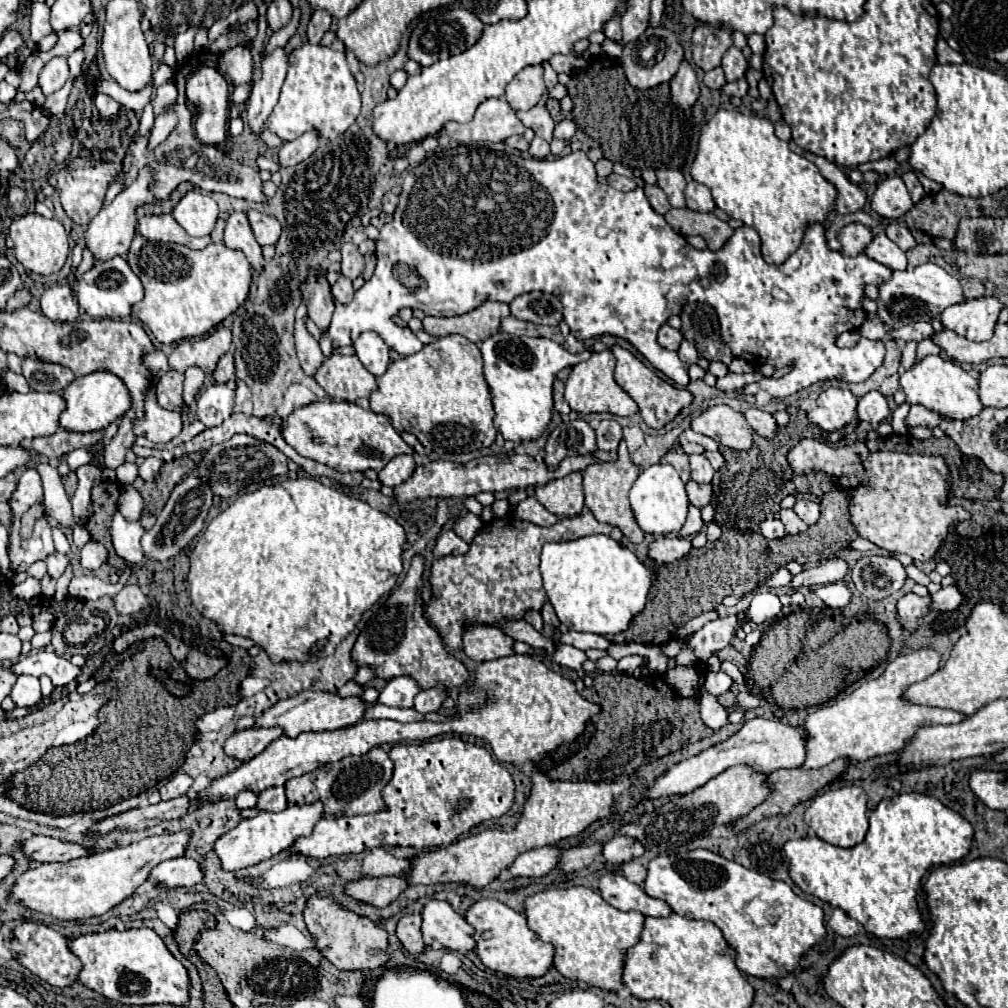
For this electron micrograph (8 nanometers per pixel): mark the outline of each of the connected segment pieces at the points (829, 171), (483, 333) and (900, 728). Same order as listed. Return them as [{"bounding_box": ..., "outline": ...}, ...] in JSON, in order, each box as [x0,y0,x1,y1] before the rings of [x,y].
[{"bounding_box":[790,139,866,213],"outline":[[[790,139],[790,149],[792,149],[794,153],[798,153],[798,155],[810,159],[810,161],[820,169],[820,173],[822,173],[828,181],[832,181],[832,183],[836,185],[836,189],[838,189],[838,193],[840,193],[840,195],[838,195],[838,201],[836,201],[836,213],[856,213],[856,211],[860,211],[860,209],[864,207],[864,203],[866,203],[866,193],[864,193],[858,185],[850,183],[848,177],[846,177],[834,163],[830,163],[830,161],[824,159],[824,157],[816,157],[816,155],[812,155],[810,151],[804,151],[802,147],[798,147],[798,145],[794,143],[794,139]]]},{"bounding_box":[422,301,510,343],"outline":[[[486,301],[478,309],[458,317],[424,317],[422,327],[426,333],[434,337],[458,333],[470,339],[472,343],[480,343],[490,335],[494,335],[500,327],[500,319],[508,315],[510,315],[510,309],[506,303]]]},{"bounding_box":[800,649,966,769],"outline":[[[922,649],[910,655],[896,657],[892,663],[888,663],[886,671],[878,679],[862,683],[856,691],[852,691],[844,699],[820,705],[802,723],[802,729],[806,733],[804,737],[806,761],[802,763],[800,769],[818,769],[832,763],[838,757],[844,757],[850,763],[858,763],[870,757],[896,753],[920,727],[950,725],[964,721],[966,717],[960,715],[958,711],[932,709],[902,699],[902,693],[908,685],[912,685],[914,681],[922,681],[938,671],[940,667],[938,661],[940,655],[934,649]]]}]

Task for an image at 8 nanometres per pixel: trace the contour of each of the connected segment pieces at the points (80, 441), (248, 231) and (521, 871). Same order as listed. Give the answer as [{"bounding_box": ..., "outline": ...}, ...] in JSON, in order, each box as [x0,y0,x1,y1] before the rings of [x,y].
[{"bounding_box":[32,431,102,459],"outline":[[[56,431],[48,437],[36,437],[32,441],[32,449],[46,459],[60,459],[78,447],[90,447],[102,439],[102,431],[94,433],[72,433],[72,431]]]},{"bounding_box":[224,213,262,273],"outline":[[[232,213],[228,217],[228,223],[226,223],[226,231],[224,231],[224,243],[230,247],[230,249],[240,249],[246,259],[250,261],[250,265],[262,273],[262,247],[258,245],[258,241],[254,239],[254,233],[252,233],[252,227],[248,223],[248,217],[246,213]]]},{"bounding_box":[508,847,560,879],"outline":[[[540,847],[522,853],[520,857],[514,859],[514,863],[508,867],[512,879],[518,877],[542,877],[556,869],[556,863],[560,859],[560,849],[558,847]]]}]

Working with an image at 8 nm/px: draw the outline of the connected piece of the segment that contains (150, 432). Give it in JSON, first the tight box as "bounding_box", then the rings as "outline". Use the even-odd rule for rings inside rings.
{"bounding_box":[134,387,182,443],"outline":[[[152,387],[150,393],[148,393],[148,397],[146,397],[146,417],[134,425],[134,433],[136,433],[136,435],[142,435],[142,437],[146,437],[148,441],[154,441],[154,443],[168,443],[168,441],[172,441],[180,431],[182,431],[182,413],[162,409],[162,407],[156,403],[156,391],[154,391],[154,387]]]}

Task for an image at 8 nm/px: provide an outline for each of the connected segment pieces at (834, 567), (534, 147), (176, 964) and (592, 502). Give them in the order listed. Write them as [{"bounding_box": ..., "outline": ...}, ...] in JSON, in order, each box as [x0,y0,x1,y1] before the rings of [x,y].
[{"bounding_box":[788,557,848,591],"outline":[[[832,557],[822,561],[818,567],[812,569],[804,569],[800,575],[792,577],[792,581],[788,583],[788,587],[792,591],[798,591],[802,587],[810,587],[810,585],[824,585],[824,583],[836,583],[842,581],[844,575],[848,571],[848,565],[842,557]]]},{"bounding_box":[528,137,550,159],"outline":[[[534,137],[532,143],[530,143],[528,153],[530,153],[534,159],[548,159],[548,157],[550,157],[550,145],[548,145],[544,139]]]},{"bounding_box":[70,929,190,1007],"outline":[[[126,929],[80,935],[70,941],[72,953],[84,963],[80,981],[118,1003],[126,1005],[156,1005],[168,1003],[186,1007],[190,1003],[190,979],[186,967],[168,951],[154,929]]]},{"bounding_box":[582,439,644,543],"outline":[[[622,439],[620,447],[618,447],[618,461],[614,463],[594,463],[590,467],[586,467],[582,471],[584,475],[584,497],[586,497],[586,507],[592,511],[592,515],[600,521],[600,523],[608,523],[612,527],[620,527],[622,535],[630,541],[630,543],[642,543],[644,541],[644,531],[638,527],[630,503],[628,503],[628,491],[634,485],[636,477],[638,477],[640,469],[630,461],[628,449],[626,449],[626,441]]]}]

